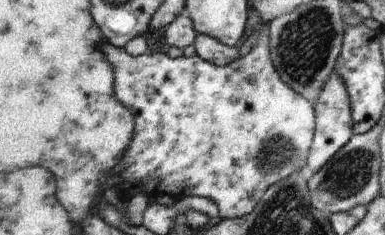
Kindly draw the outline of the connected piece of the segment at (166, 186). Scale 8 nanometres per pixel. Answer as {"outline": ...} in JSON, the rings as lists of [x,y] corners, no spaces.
{"outline":[[[264,25],[257,32],[256,43],[252,49],[245,55],[240,55],[227,66],[220,67],[204,61],[200,56],[170,58],[167,54],[146,54],[139,56],[131,56],[127,54],[123,48],[116,48],[103,38],[101,50],[106,56],[106,61],[113,67],[114,74],[114,91],[115,96],[123,106],[133,115],[135,121],[134,135],[132,136],[130,145],[124,152],[124,172],[108,176],[105,181],[105,191],[110,188],[116,188],[121,197],[127,201],[135,196],[147,194],[152,197],[168,194],[175,200],[184,199],[185,197],[205,197],[215,203],[218,208],[219,217],[221,219],[236,219],[251,214],[256,208],[256,204],[264,195],[264,192],[273,186],[276,182],[286,179],[288,176],[307,164],[309,149],[311,148],[314,132],[315,132],[315,109],[310,102],[307,102],[300,94],[294,93],[278,76],[273,66],[270,53],[269,26]]]}

